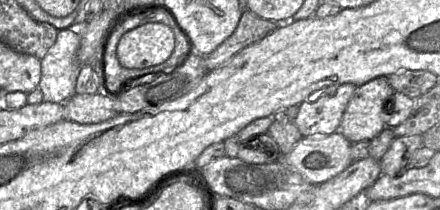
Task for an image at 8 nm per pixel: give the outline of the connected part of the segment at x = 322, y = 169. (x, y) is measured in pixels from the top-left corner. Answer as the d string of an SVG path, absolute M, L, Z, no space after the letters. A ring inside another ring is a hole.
M339 131L324 136L302 137L282 160L306 181L319 185L352 163L351 144Z

